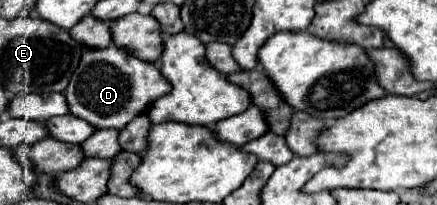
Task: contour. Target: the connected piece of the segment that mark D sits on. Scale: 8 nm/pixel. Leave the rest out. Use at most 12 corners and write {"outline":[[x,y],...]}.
{"outline":[[116,48],[82,54],[70,114],[122,130],[172,90],[158,66]]}

